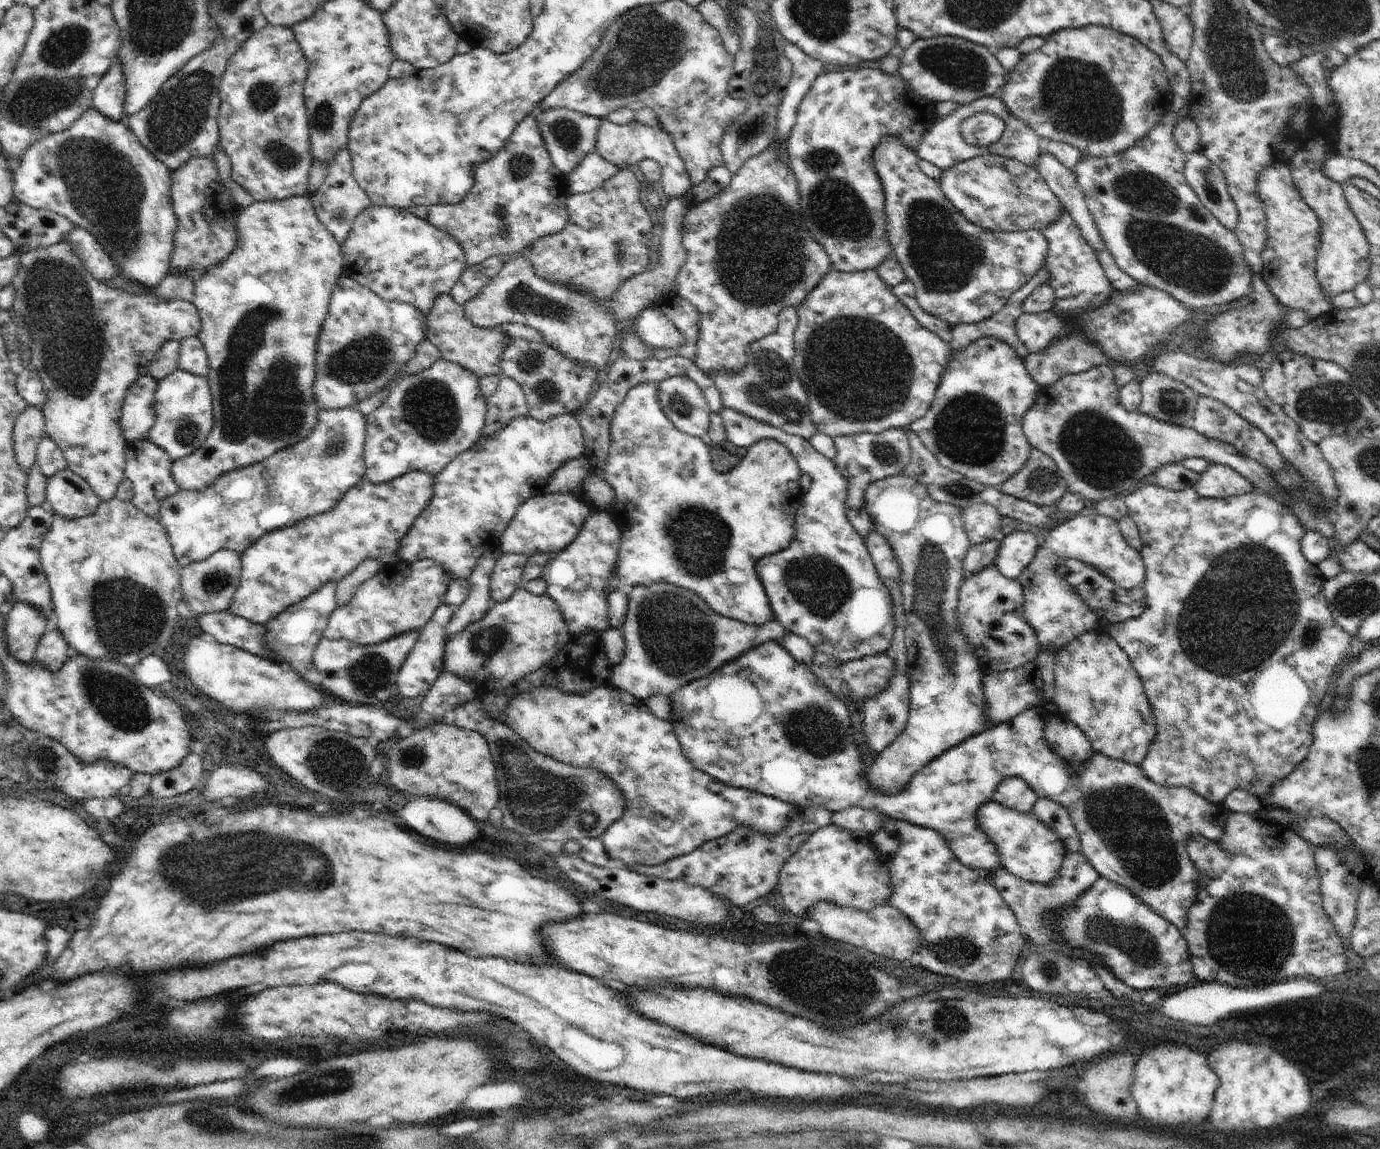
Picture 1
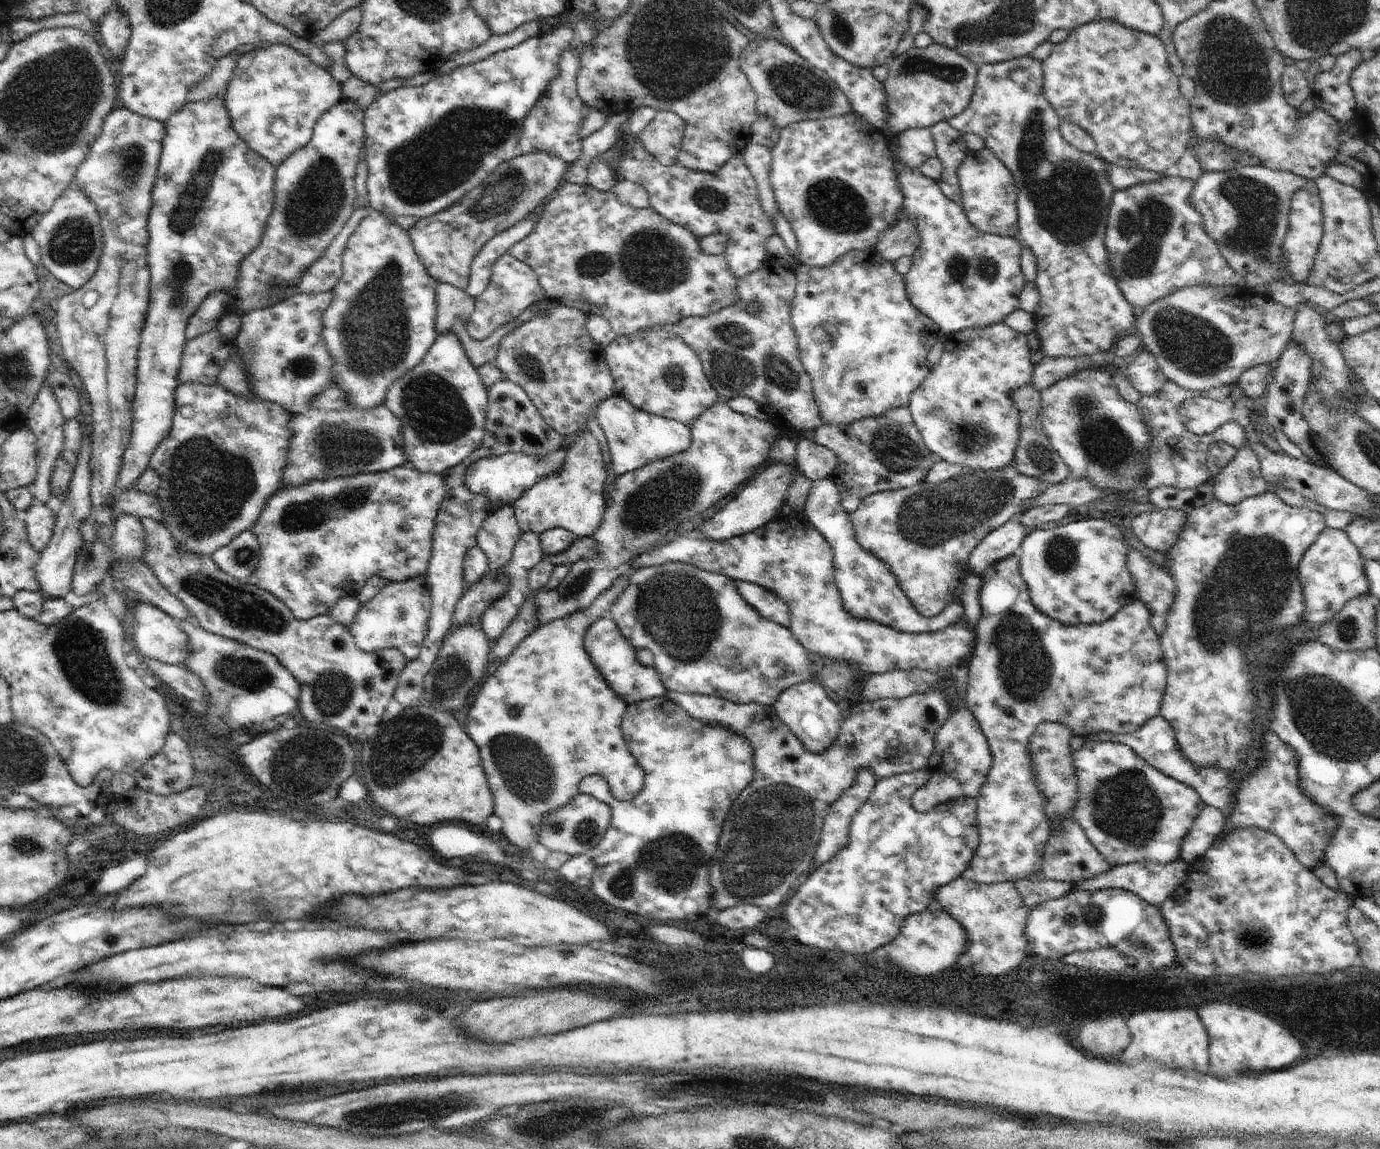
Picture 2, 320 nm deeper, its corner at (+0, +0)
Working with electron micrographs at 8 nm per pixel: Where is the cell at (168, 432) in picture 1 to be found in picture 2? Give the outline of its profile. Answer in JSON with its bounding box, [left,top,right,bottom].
[148,382,293,557]

